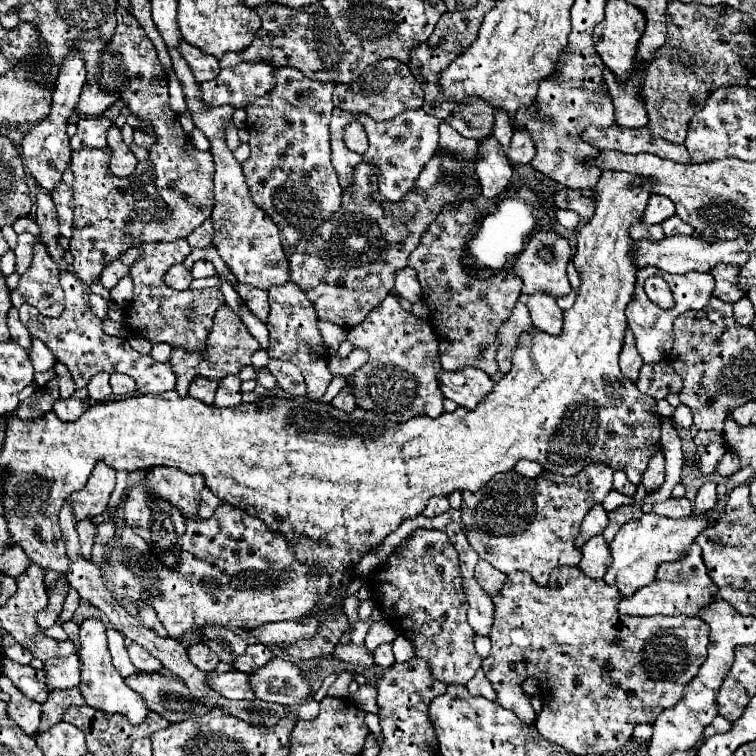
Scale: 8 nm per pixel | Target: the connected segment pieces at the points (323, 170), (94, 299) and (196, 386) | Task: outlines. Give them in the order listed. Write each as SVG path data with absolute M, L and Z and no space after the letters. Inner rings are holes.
M279 67L275 71L277 85L271 93L259 97L251 107L247 105L247 129L251 133L251 157L241 163L251 197L257 207L261 207L273 221L279 225L285 241L295 245L301 239L311 237L317 225L331 219L341 205L341 187L337 183L337 173L331 163L331 145L329 133L329 119L333 111L331 93L335 83L321 83L305 77L297 69Z
M89 295L89 309L95 313L95 317L99 319L107 319L107 301L99 295Z
M197 377L189 385L189 395L193 399L199 399L199 401L207 403L207 405L213 405L215 391L217 391L217 381L215 379L207 379L207 377Z

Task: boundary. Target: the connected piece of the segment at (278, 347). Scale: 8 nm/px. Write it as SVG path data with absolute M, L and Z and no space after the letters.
M289 281L285 285L269 289L269 305L271 305L271 313L269 313L269 321L267 321L269 341L271 341L269 357L297 365L305 377L307 395L311 399L321 399L333 375L327 369L329 353L323 343L321 331L317 327L319 319L317 319L313 303L307 299L303 289L299 289L295 283Z

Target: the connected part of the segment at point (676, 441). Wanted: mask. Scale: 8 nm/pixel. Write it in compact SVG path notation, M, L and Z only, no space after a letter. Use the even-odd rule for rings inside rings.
M663 419L663 425L661 425L661 447L663 447L663 455L665 456L665 474L667 474L667 479L661 485L661 489L657 489L655 493L645 497L647 503L661 503L661 501L669 499L674 487L681 480L683 451L681 451L681 439L679 439L675 427L671 425L671 419Z

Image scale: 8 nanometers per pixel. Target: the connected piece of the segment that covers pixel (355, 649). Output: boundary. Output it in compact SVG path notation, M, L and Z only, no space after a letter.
M339 643L339 645L335 647L335 651L333 651L333 657L337 657L337 659L343 661L343 663L365 665L367 669L377 667L375 661L373 661L373 653L367 651L363 645L353 645L353 643L343 645L343 643Z

